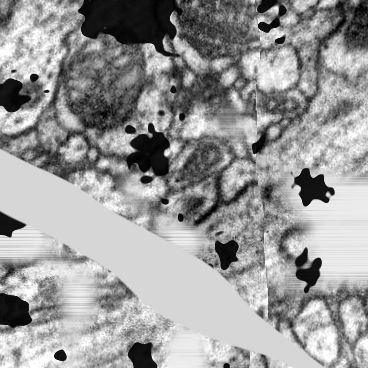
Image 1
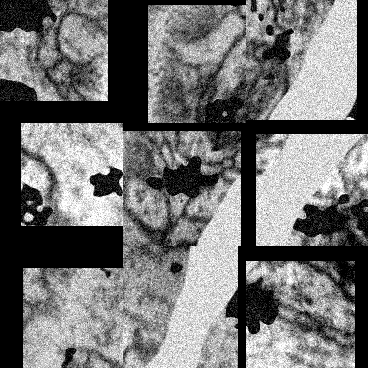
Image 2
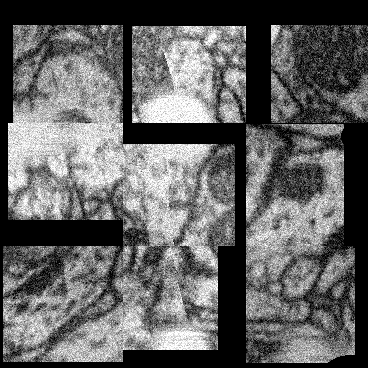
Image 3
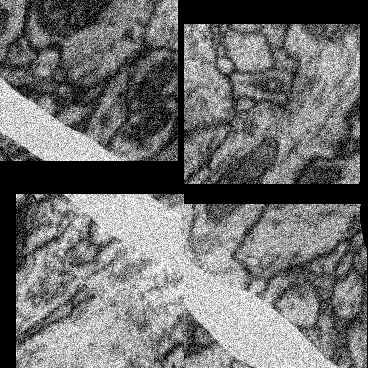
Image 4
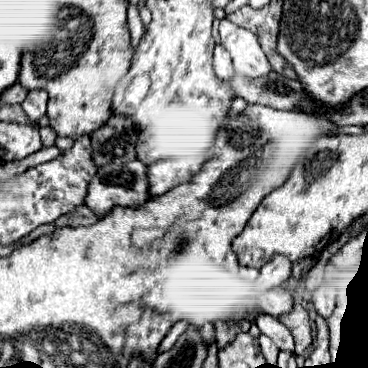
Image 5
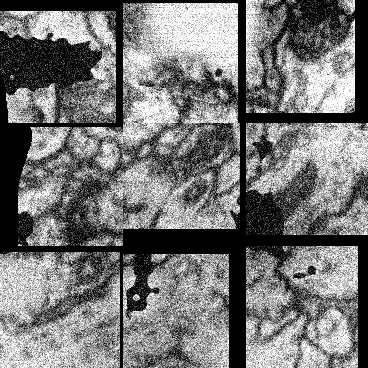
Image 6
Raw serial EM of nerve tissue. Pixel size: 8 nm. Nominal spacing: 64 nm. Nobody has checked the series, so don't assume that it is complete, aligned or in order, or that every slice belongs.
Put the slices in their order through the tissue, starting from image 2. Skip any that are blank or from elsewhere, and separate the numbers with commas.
2, 1, 6, 4, 5, 3

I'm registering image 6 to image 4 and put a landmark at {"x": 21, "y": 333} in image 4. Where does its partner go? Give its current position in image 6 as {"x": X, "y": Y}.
{"x": 61, "y": 307}

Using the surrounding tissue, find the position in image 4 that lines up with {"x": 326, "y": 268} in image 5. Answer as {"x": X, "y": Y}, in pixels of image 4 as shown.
{"x": 356, "y": 258}

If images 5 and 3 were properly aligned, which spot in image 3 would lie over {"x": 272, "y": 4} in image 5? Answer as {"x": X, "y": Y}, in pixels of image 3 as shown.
{"x": 286, "y": 32}

